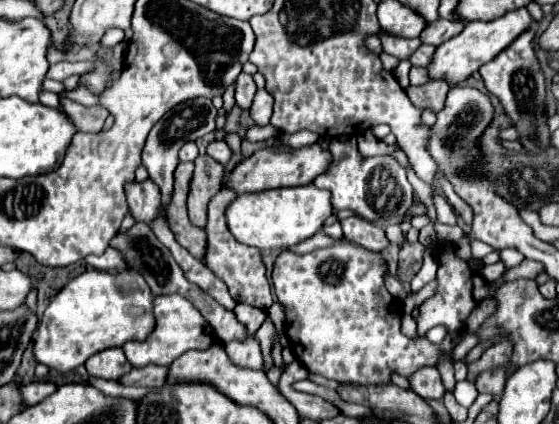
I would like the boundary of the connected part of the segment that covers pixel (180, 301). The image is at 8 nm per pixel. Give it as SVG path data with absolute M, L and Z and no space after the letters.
M178 295L156 297L154 315L156 315L156 329L150 333L150 337L146 337L144 341L128 341L122 347L132 367L142 367L148 363L170 365L174 359L178 359L182 353L190 349L210 349L214 343L218 343L218 337L212 331L210 323L186 297Z

